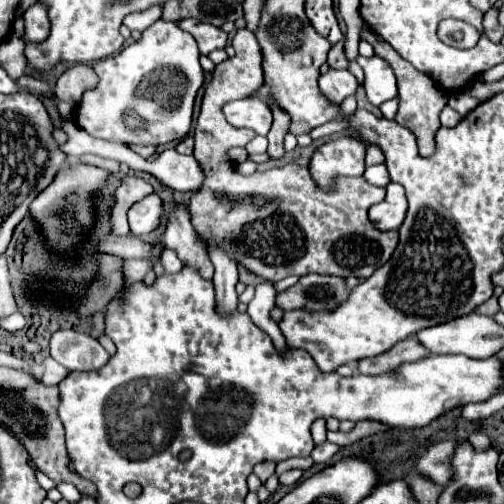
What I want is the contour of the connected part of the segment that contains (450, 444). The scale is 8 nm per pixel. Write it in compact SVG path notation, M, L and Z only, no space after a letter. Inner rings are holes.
M442 441L428 445L416 459L414 471L424 475L428 481L436 481L436 485L446 485L452 477L450 457L454 451L454 441Z

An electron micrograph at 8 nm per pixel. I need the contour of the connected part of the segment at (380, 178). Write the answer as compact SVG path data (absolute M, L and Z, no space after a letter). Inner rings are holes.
M372 165L364 171L364 179L370 183L370 185L376 185L376 187L386 187L388 185L388 171L384 165Z

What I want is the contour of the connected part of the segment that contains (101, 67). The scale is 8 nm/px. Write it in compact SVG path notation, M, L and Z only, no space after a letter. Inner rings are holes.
M158 19L142 33L140 41L130 43L120 53L92 65L98 75L98 83L94 89L88 89L82 101L76 105L76 125L92 137L104 141L118 141L122 145L164 145L182 139L190 131L194 97L204 81L204 71L200 67L198 55L200 53L196 41L190 33L182 31L172 21ZM158 101L176 101L176 107L162 105Z

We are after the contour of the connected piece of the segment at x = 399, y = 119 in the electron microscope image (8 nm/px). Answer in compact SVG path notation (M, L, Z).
M362 25L362 33L360 33L362 41L368 41L374 47L374 53L378 57L382 57L384 61L388 61L388 65L394 69L394 75L398 79L398 97L400 97L400 107L398 107L398 115L396 115L396 123L404 125L406 129L410 129L416 135L418 147L422 155L432 155L436 151L434 145L434 137L436 137L436 129L440 127L438 115L440 115L444 105L448 101L447 93L444 93L440 87L436 87L436 83L432 81L432 77L420 73L416 67L408 65L408 61L404 61L384 39L378 39L376 33L370 33L368 25Z

